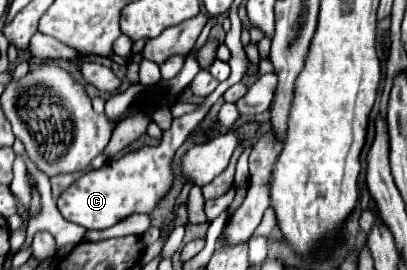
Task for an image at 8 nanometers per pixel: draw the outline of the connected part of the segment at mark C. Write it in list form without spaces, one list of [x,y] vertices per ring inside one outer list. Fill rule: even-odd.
[[[199,106],[195,112],[175,118],[173,126],[163,132],[163,140],[157,148],[145,146],[137,152],[125,154],[123,158],[115,158],[113,162],[105,162],[103,168],[81,176],[75,184],[71,184],[67,190],[61,192],[57,200],[61,216],[87,230],[105,230],[115,226],[133,212],[149,214],[171,188],[171,182],[175,178],[175,174],[171,172],[171,162],[177,148],[189,138],[189,134],[199,126],[199,122],[205,116],[207,108]]]

